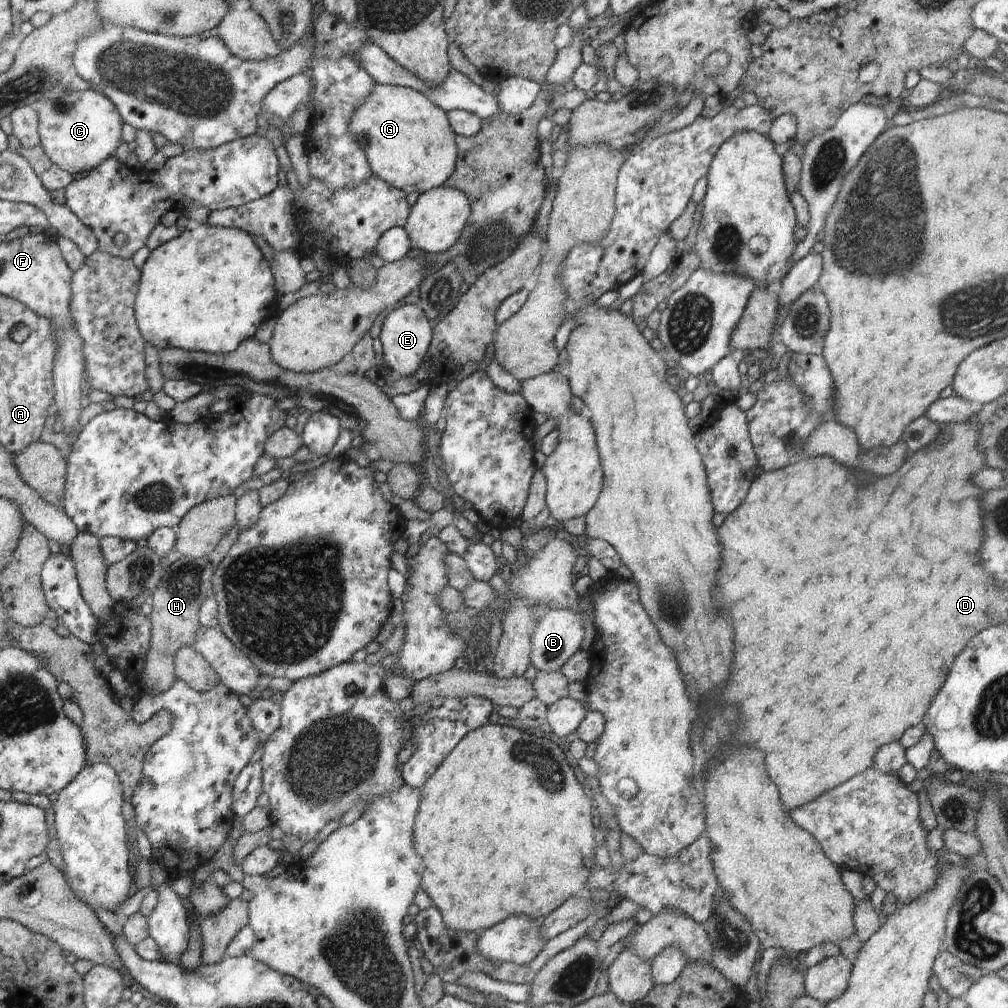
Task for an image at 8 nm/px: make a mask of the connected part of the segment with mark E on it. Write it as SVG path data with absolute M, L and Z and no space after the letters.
M419 305L395 306L383 320L379 338L383 346L383 364L391 371L393 377L412 376L425 360L430 348L433 328L429 318Z

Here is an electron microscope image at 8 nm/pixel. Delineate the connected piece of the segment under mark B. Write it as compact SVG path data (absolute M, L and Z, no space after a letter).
M552 609L537 622L537 627L532 633L530 664L537 671L547 673L560 671L560 667L567 660L581 650L583 643L584 625L582 617L572 609Z

